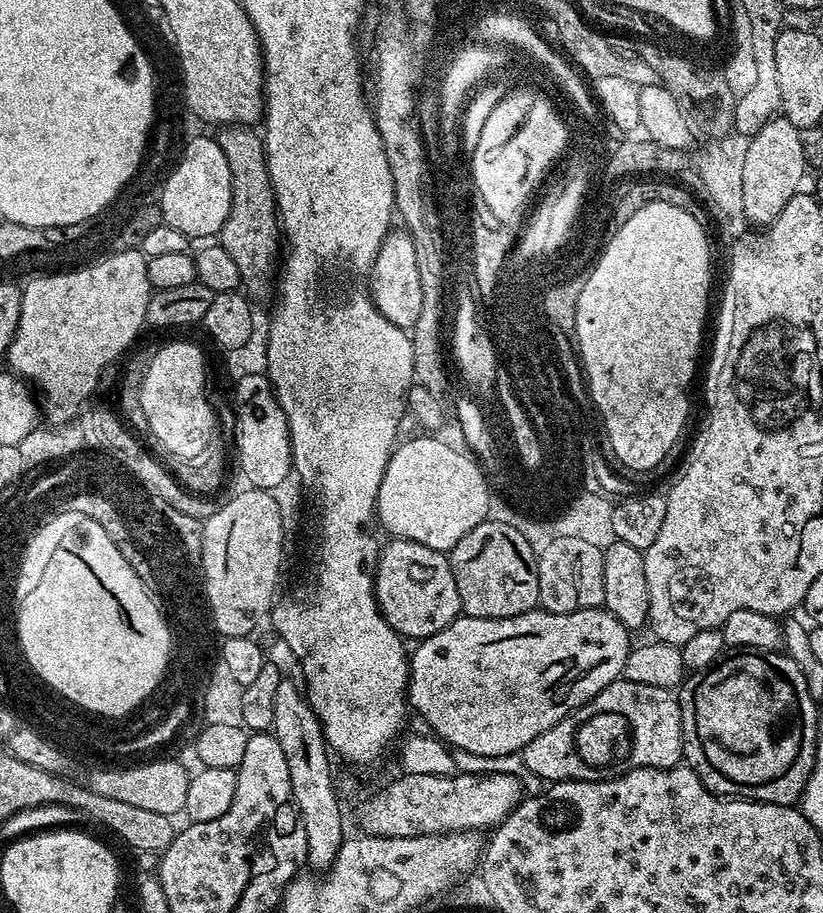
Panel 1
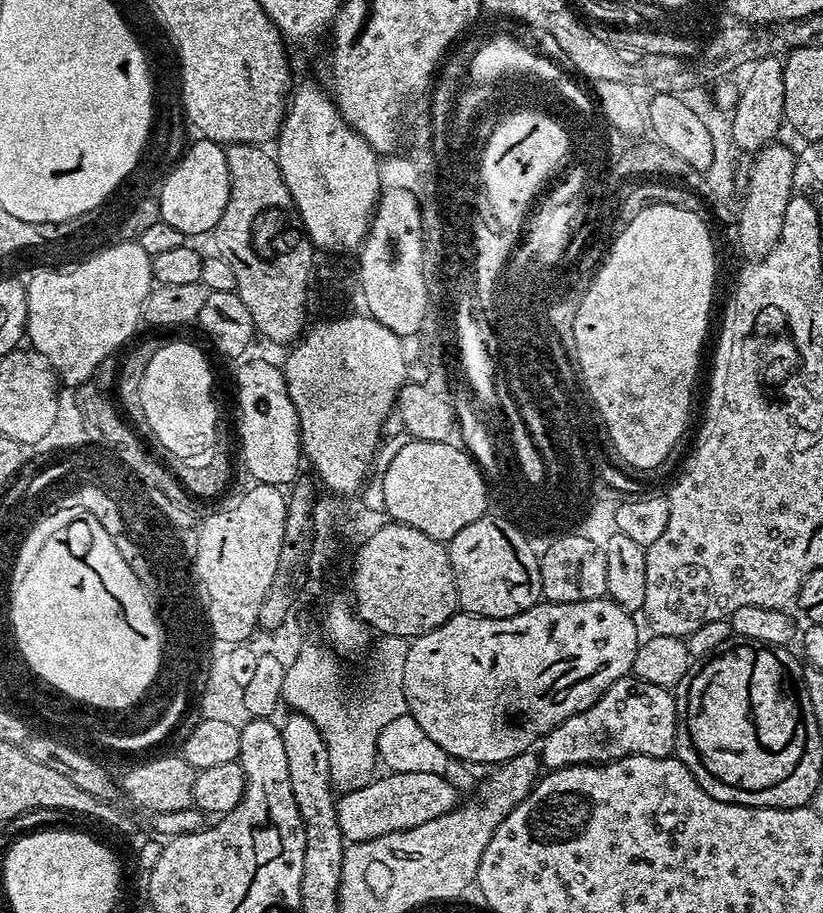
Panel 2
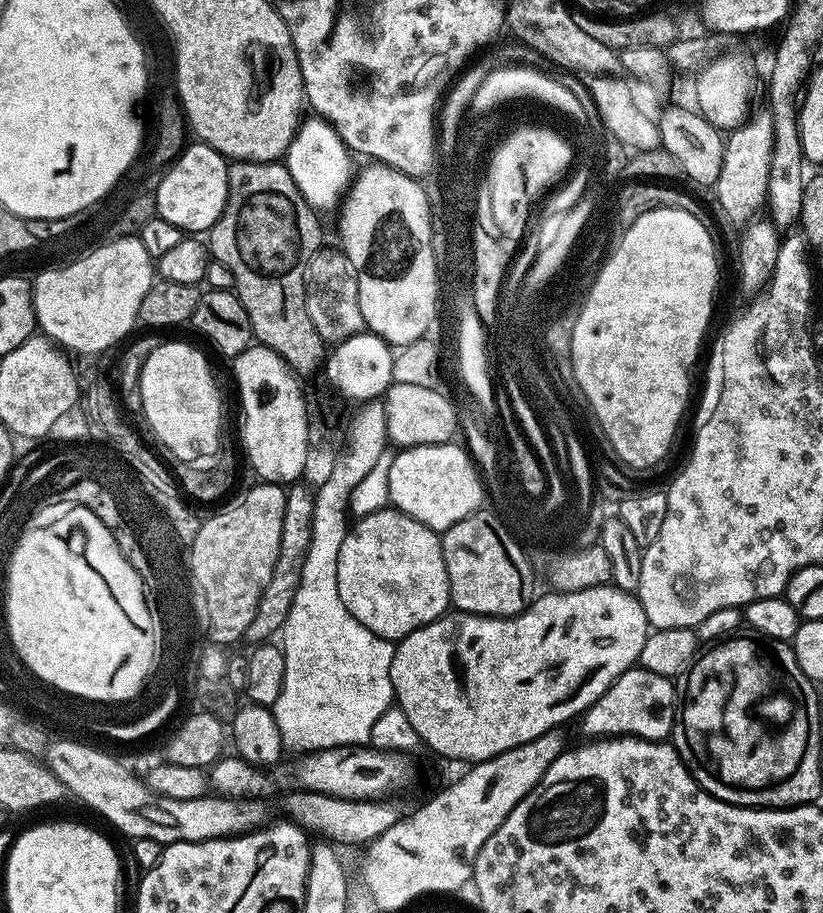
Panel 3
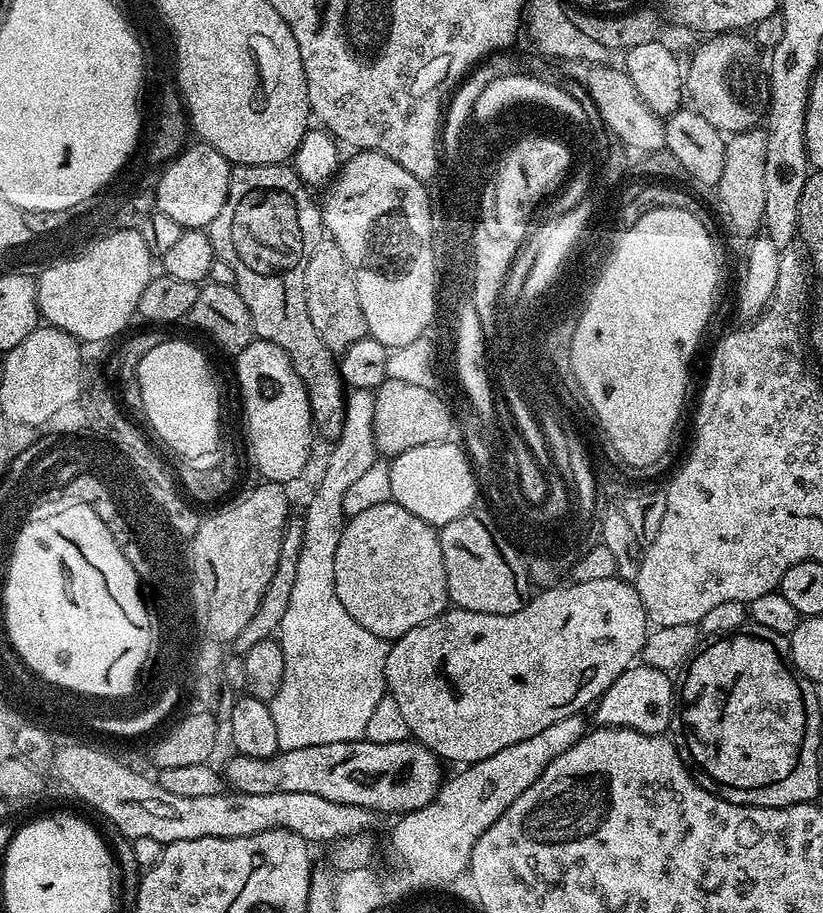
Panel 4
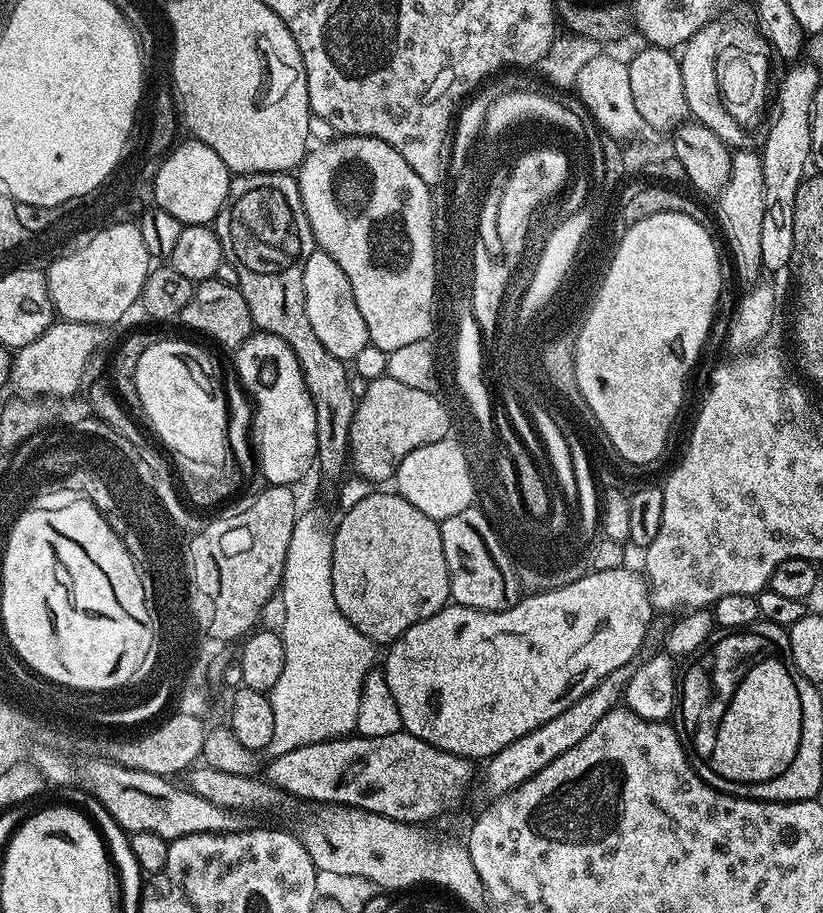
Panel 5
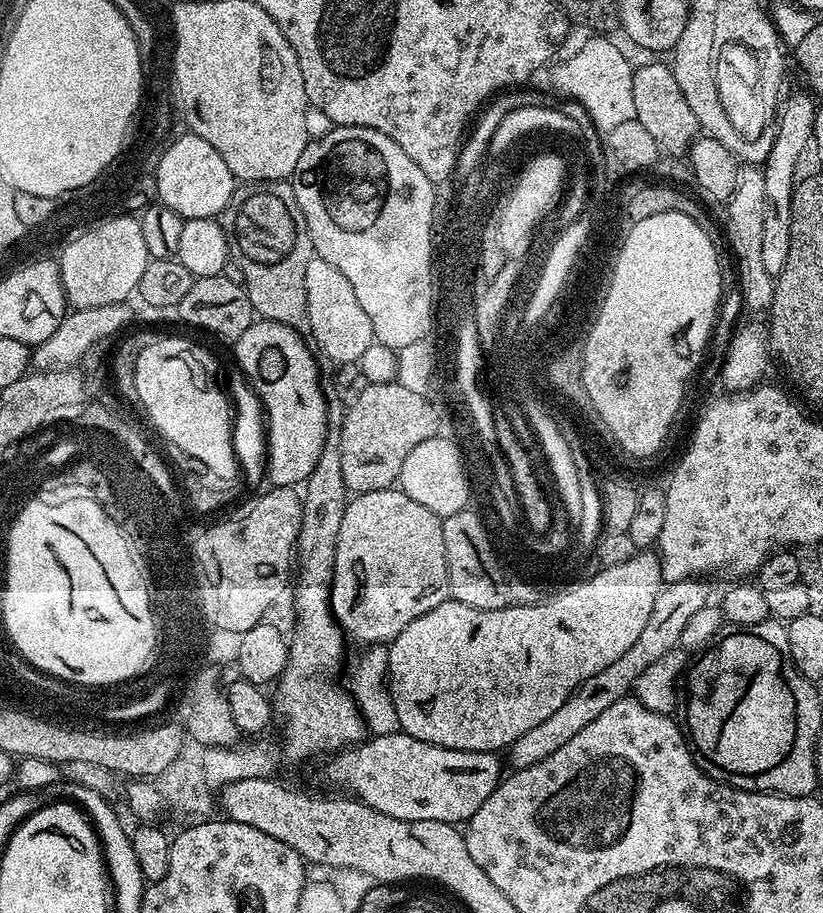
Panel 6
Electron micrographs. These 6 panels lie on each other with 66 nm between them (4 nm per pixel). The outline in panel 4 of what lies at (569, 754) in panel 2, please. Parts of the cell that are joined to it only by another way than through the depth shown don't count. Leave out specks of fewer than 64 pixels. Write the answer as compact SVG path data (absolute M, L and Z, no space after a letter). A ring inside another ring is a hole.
M643 662L627 668L594 705L597 725L605 728L629 728L647 736L659 736L672 727L678 701L674 680L669 673Z

